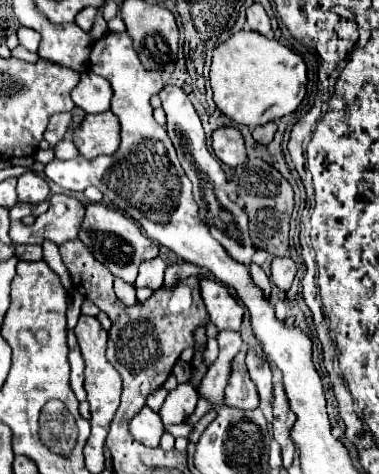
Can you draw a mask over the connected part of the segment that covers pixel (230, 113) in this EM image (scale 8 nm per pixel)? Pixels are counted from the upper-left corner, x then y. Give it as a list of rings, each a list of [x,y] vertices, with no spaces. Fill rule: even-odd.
[[[238,31],[216,47],[210,67],[210,85],[216,107],[234,123],[266,125],[292,113],[306,95],[306,65],[288,47],[256,31]]]

